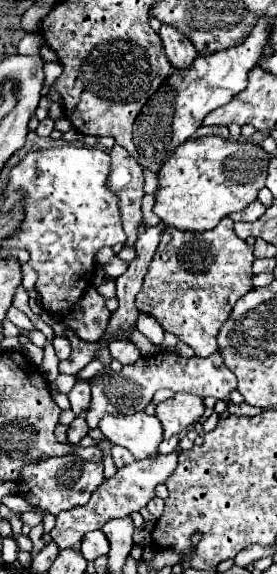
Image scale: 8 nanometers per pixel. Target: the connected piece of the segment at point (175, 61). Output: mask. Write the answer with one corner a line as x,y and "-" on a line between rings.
163,25
159,35
163,39
163,49
169,63
179,71
191,67
191,63
197,57
197,51
191,45
191,41
183,33
179,33
175,27
169,27
169,25

